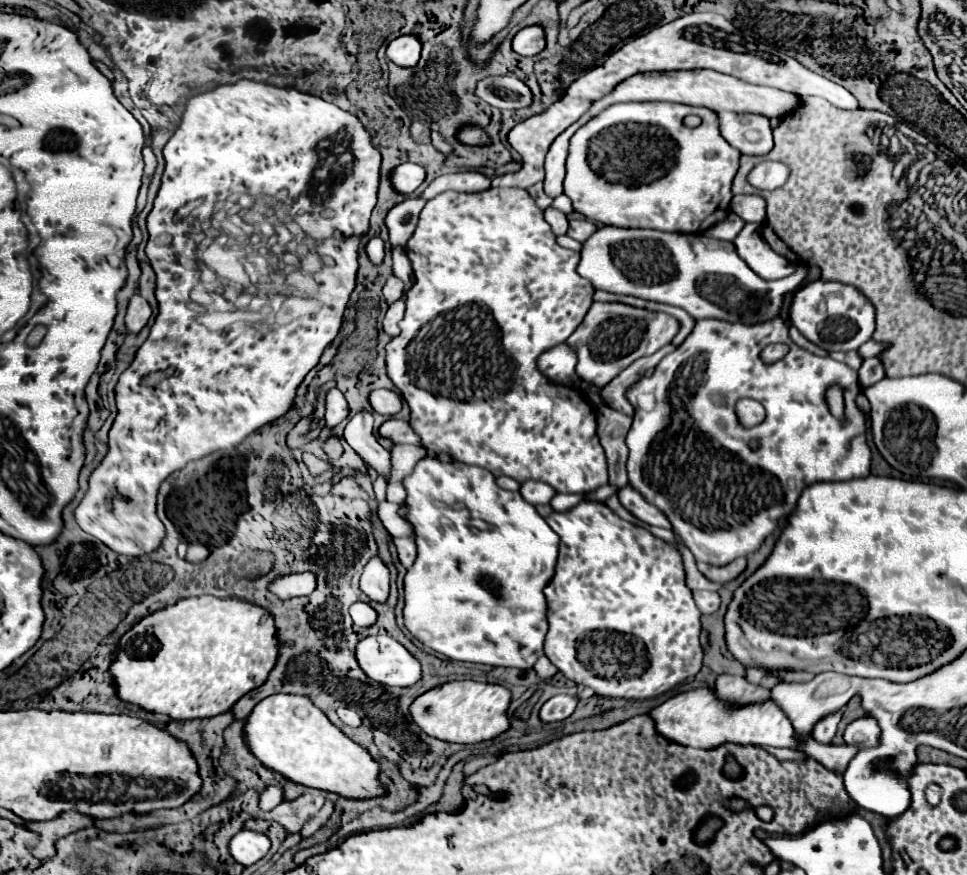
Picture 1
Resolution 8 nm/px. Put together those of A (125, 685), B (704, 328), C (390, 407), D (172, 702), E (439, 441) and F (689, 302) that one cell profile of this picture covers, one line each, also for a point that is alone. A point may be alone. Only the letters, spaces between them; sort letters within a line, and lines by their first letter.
A D
B
C
E
F

